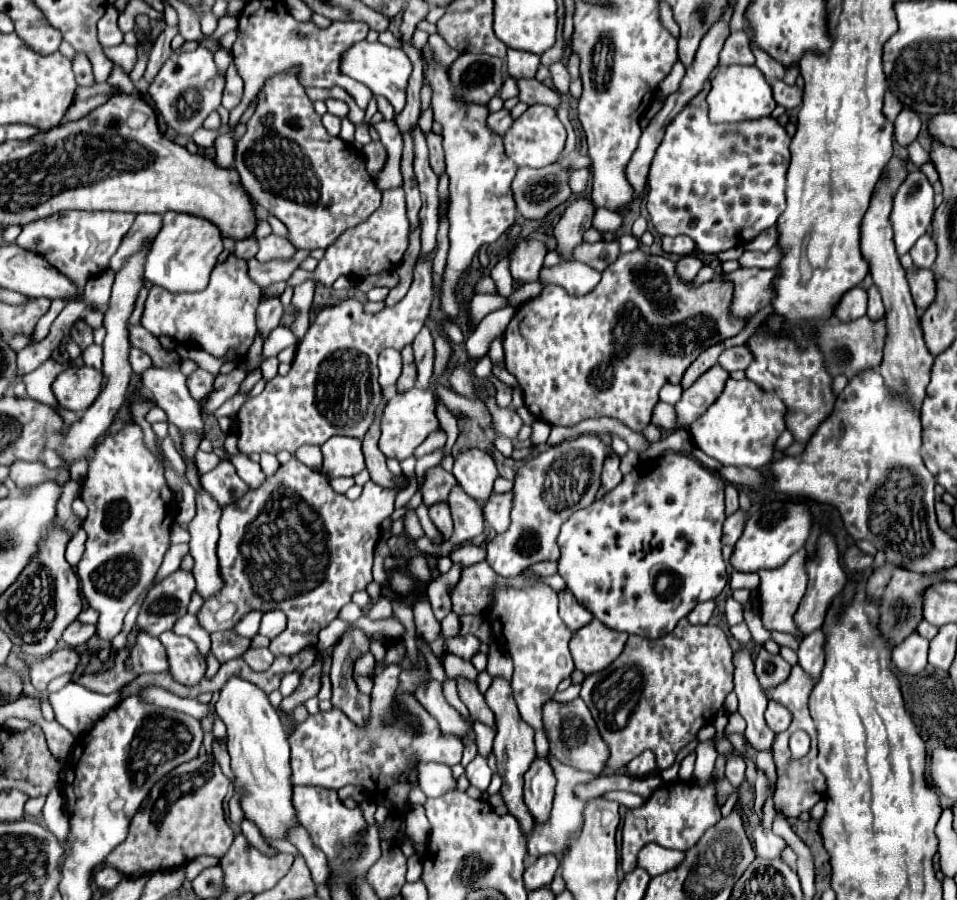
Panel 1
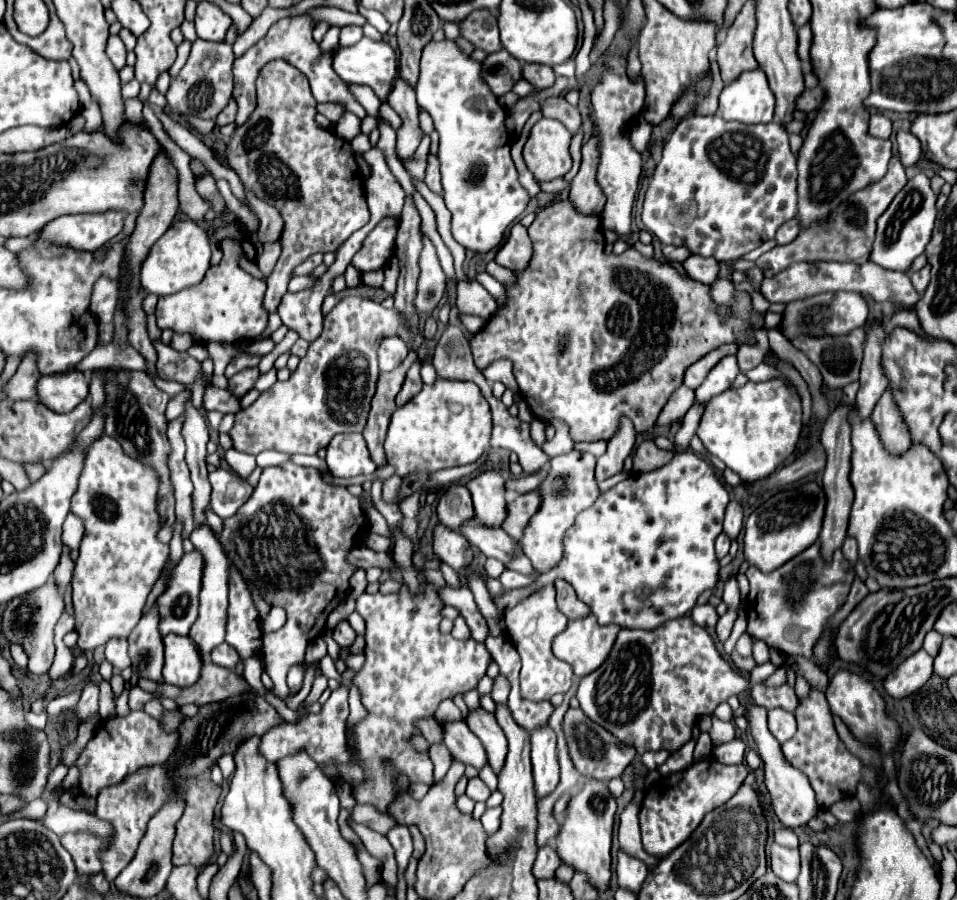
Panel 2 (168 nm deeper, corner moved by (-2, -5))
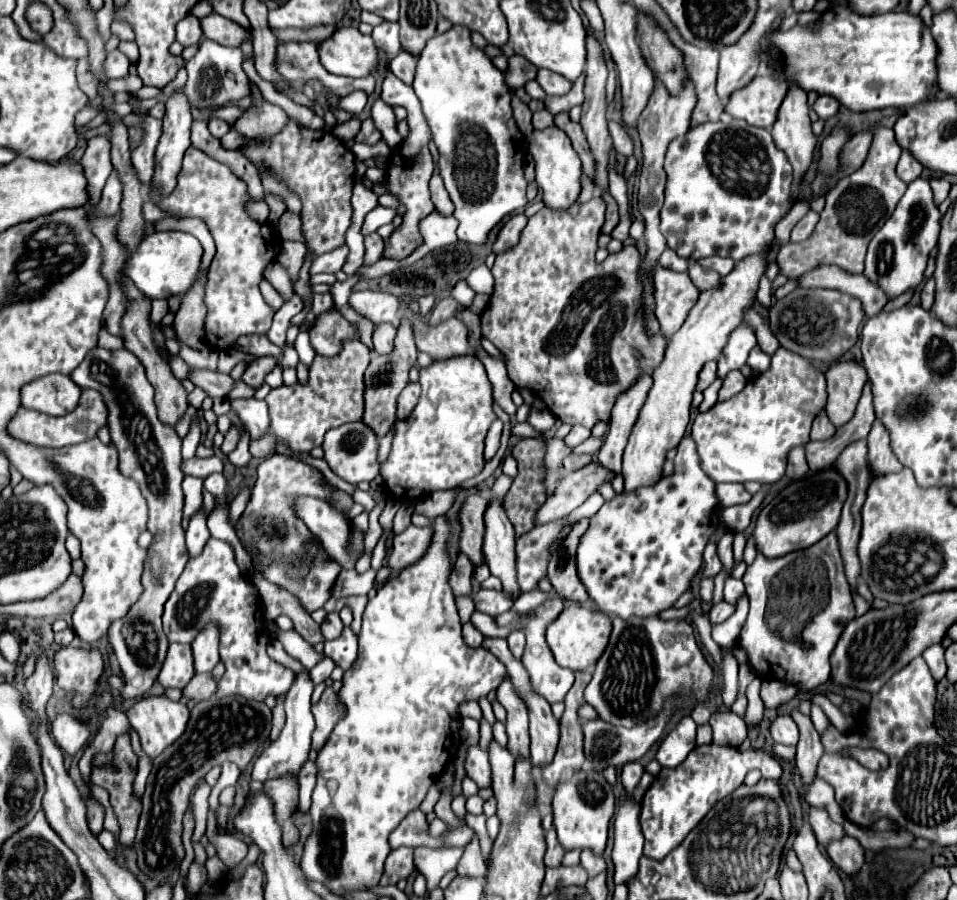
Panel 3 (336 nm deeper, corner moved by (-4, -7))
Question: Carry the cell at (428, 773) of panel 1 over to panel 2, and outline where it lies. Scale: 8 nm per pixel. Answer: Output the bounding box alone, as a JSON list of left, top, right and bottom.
[348,570,492,814]

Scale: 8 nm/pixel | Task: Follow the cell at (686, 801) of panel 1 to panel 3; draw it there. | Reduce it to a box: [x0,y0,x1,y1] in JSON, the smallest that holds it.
[640,744,782,860]

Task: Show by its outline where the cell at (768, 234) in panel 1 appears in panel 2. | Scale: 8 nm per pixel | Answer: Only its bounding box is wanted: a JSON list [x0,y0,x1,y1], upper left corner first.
[776,218,800,244]

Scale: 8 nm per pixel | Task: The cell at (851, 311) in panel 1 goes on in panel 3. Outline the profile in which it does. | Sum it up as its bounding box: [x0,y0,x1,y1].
[770,290,864,364]

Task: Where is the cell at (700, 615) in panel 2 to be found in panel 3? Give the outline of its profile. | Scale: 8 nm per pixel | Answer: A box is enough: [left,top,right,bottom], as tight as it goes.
[708,602,736,624]

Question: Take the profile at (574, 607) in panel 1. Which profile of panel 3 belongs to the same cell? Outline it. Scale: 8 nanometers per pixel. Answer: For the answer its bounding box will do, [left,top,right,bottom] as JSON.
[548,518,588,604]

